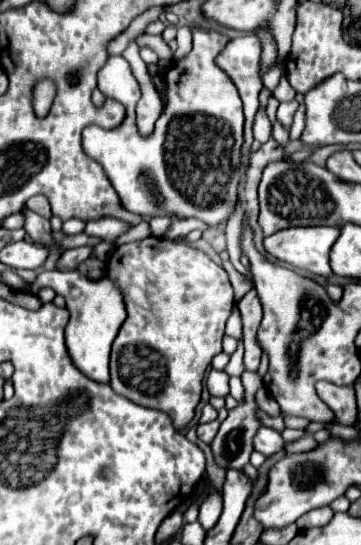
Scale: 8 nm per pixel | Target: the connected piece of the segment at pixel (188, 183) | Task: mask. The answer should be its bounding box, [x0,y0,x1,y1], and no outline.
[82,27,244,227]

